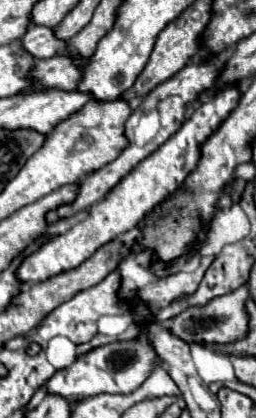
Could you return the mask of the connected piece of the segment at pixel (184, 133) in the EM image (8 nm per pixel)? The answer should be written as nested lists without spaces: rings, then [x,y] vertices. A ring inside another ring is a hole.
[[[234,86],[234,90],[222,90],[222,94],[204,100],[174,136],[170,136],[154,154],[144,158],[128,176],[124,176],[106,194],[104,200],[90,206],[88,216],[84,220],[80,220],[68,232],[54,236],[50,242],[44,242],[36,252],[26,256],[22,264],[16,268],[16,278],[20,282],[42,282],[60,272],[74,270],[86,258],[90,258],[100,246],[114,240],[118,234],[138,226],[144,214],[150,212],[162,198],[166,198],[166,194],[172,194],[182,184],[186,174],[194,170],[194,166],[198,164],[200,144],[228,118],[230,110],[234,110],[238,100],[240,100],[238,86]]]

